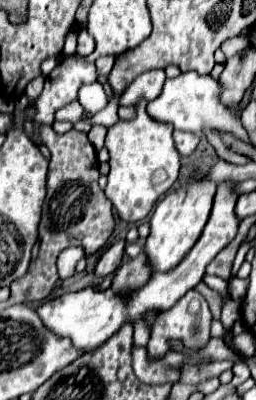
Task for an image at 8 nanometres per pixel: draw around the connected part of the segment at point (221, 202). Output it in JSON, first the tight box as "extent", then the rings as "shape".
{"extent":[37,181,239,349],"shape":[[[223,181],[217,185],[217,195],[215,195],[215,203],[213,203],[209,221],[199,241],[193,245],[187,257],[183,257],[183,261],[175,265],[175,269],[169,269],[167,273],[153,273],[151,279],[143,287],[139,287],[137,291],[129,291],[129,293],[117,293],[113,289],[99,291],[99,289],[87,287],[83,291],[45,299],[39,305],[37,313],[47,325],[47,329],[53,331],[55,335],[71,337],[73,345],[79,349],[93,349],[97,345],[103,345],[103,341],[107,341],[117,329],[121,329],[123,323],[137,321],[153,311],[171,309],[187,291],[191,291],[201,281],[209,261],[235,237],[237,227],[239,227],[239,219],[235,215],[235,201],[239,199],[239,193],[235,191],[235,187],[237,183],[233,181]]]}

